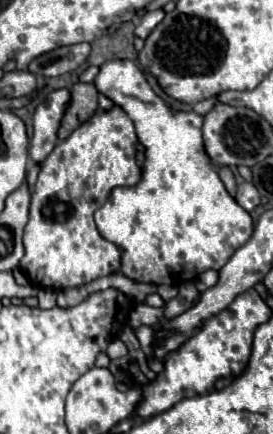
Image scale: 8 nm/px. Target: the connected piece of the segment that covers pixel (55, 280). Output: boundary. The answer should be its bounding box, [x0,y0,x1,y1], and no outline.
[19,106,141,288]

